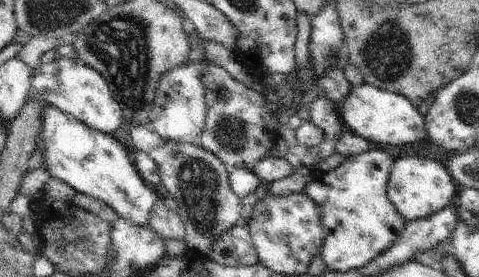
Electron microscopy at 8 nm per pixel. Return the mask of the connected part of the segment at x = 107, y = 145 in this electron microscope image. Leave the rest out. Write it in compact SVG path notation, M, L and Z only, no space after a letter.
M46 103L43 115L38 146L46 147L42 164L46 165L51 178L62 179L78 193L104 201L116 211L119 218L137 225L147 224L149 212L158 200L157 193L145 184L128 148L111 134L90 128L51 104Z

